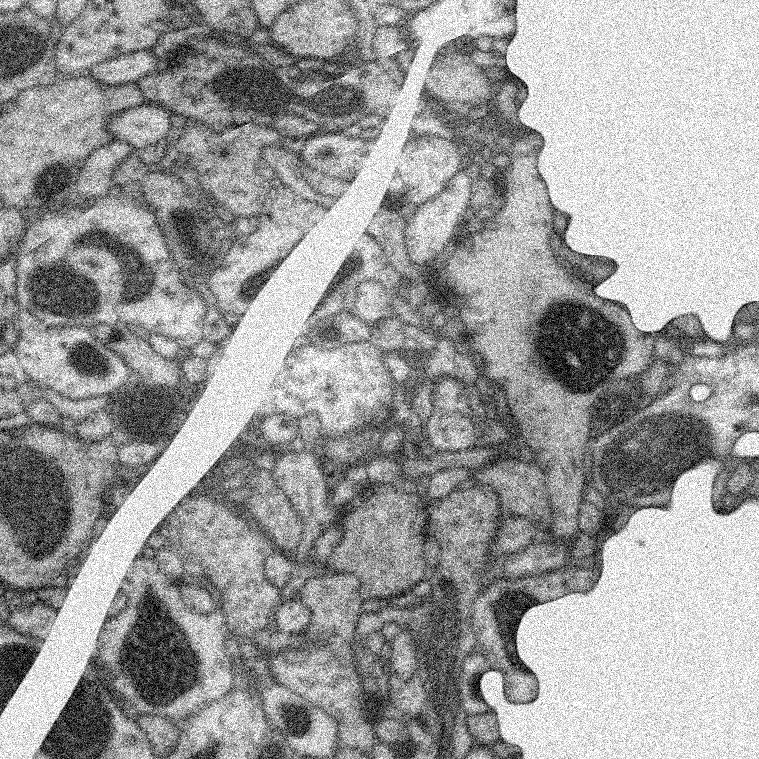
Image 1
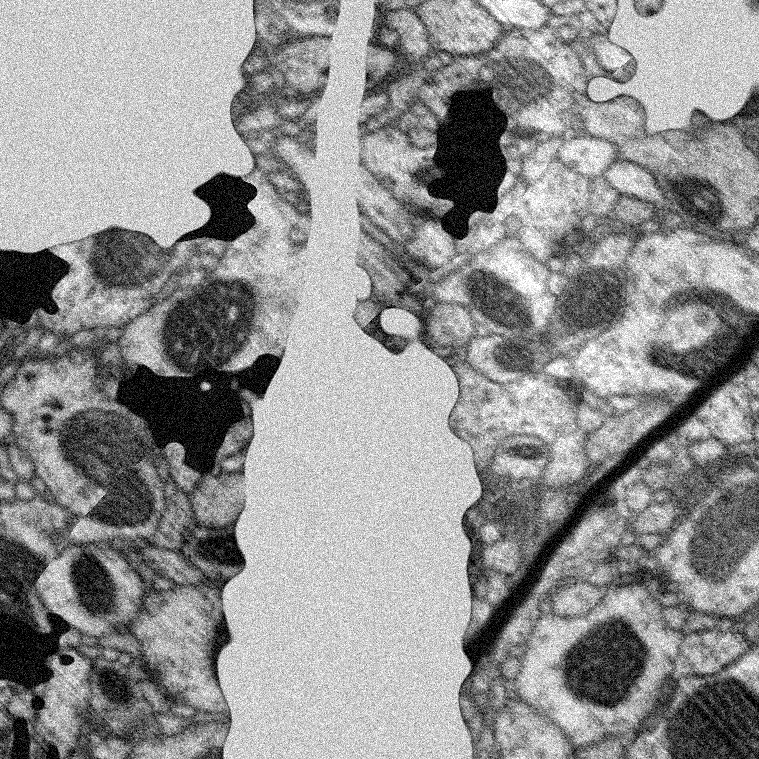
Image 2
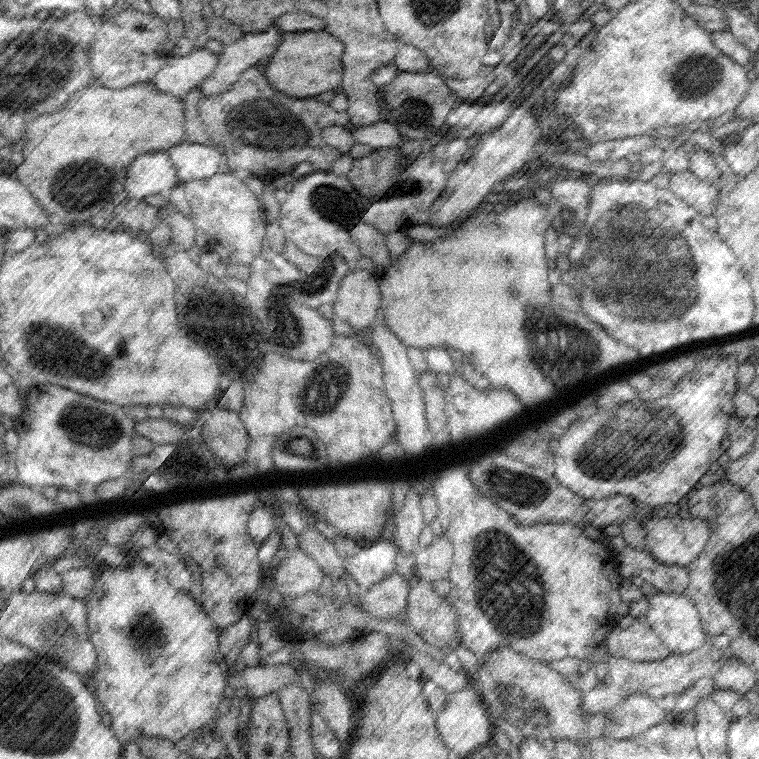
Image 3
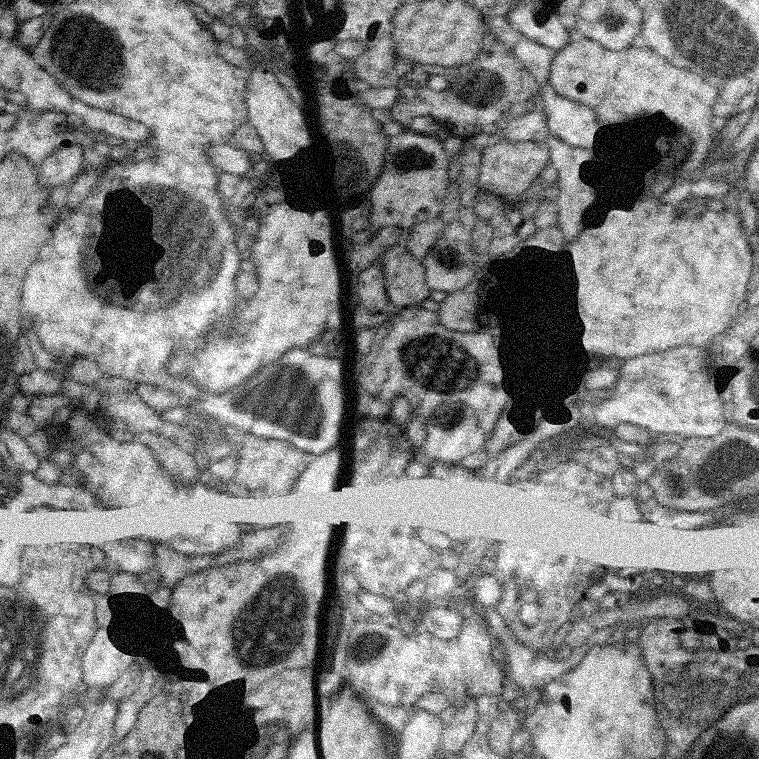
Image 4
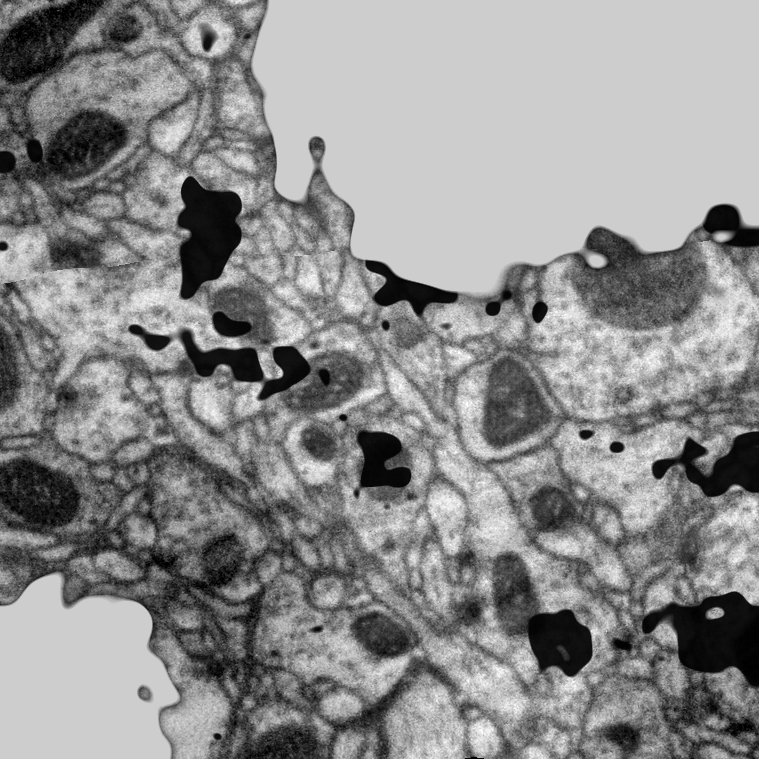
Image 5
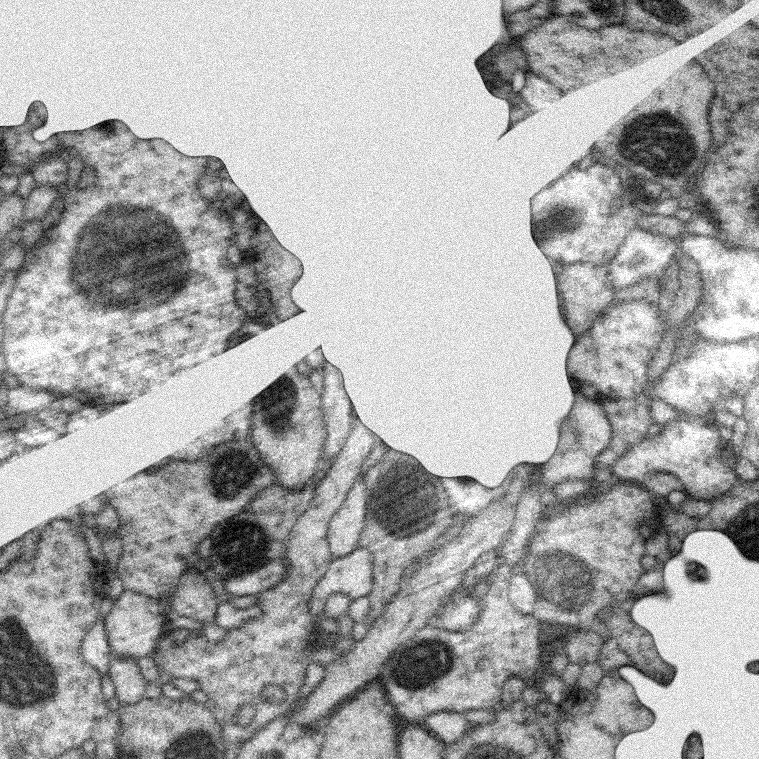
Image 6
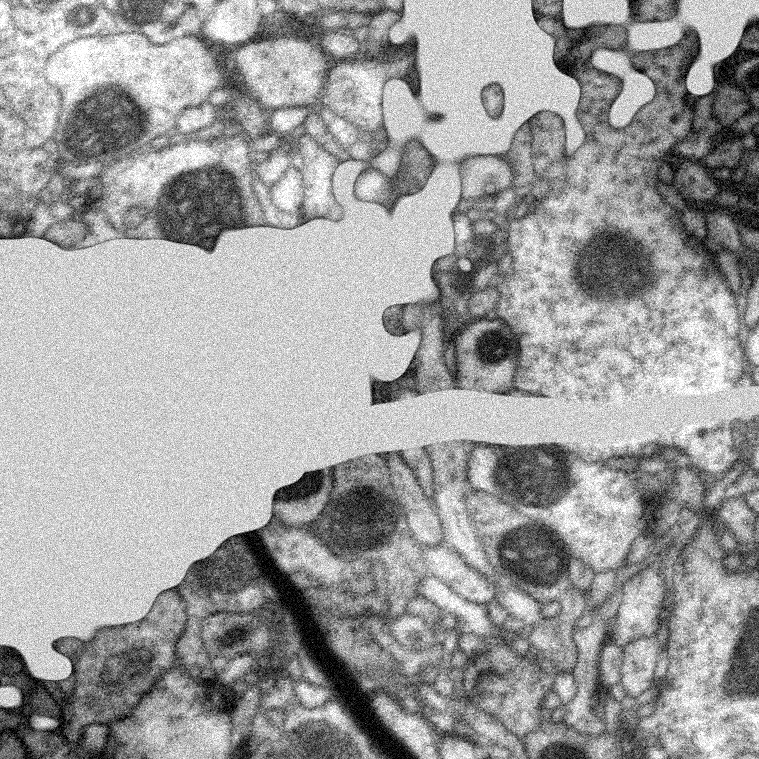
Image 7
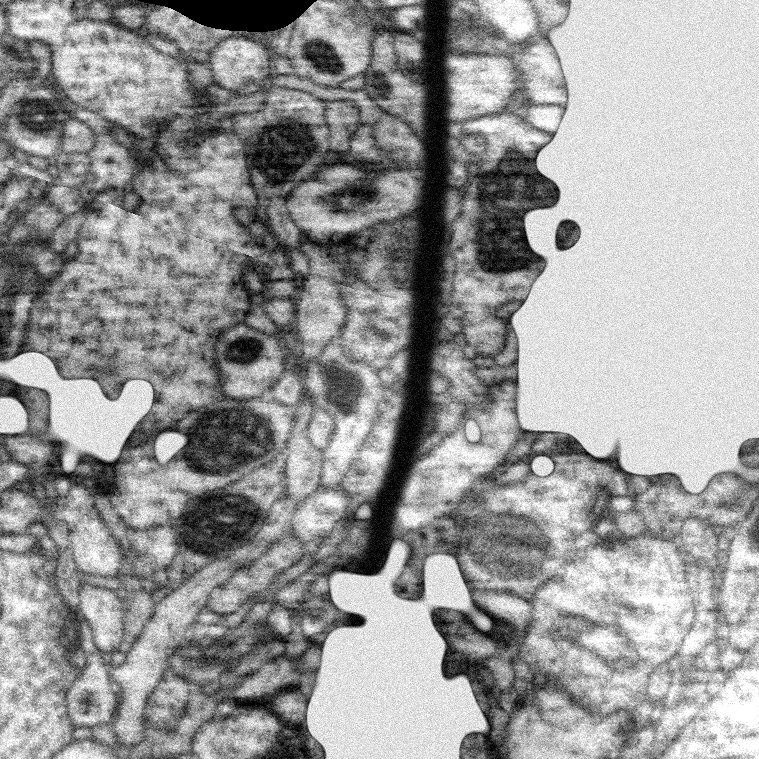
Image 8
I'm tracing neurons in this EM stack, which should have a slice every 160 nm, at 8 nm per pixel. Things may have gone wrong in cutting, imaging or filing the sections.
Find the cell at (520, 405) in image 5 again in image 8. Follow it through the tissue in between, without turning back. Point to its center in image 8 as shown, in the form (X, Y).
(247, 363)

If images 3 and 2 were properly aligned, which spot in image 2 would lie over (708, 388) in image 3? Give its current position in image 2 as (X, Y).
(47, 405)

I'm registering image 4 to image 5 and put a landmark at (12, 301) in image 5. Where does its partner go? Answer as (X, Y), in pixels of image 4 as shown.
(756, 292)

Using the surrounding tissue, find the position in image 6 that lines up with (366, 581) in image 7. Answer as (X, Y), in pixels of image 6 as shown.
(394, 566)

